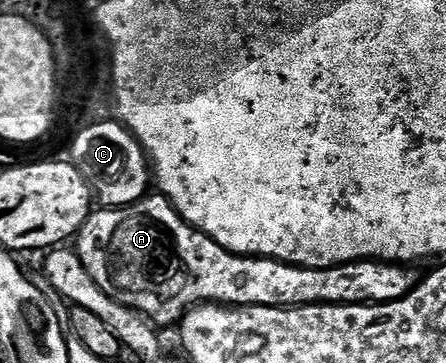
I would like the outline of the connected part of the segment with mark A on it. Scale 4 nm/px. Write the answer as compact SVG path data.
M149 194L125 208L100 208L93 211L75 237L74 251L90 278L94 278L102 291L110 294L110 298L149 317L156 326L175 325L188 309L198 304L223 304L238 308L247 304L298 308L302 303L300 265L283 264L280 260L267 260L264 256L236 256L227 252L206 233L187 224L163 194Z

